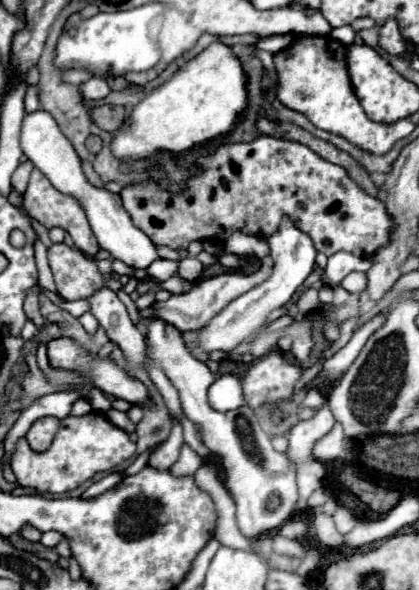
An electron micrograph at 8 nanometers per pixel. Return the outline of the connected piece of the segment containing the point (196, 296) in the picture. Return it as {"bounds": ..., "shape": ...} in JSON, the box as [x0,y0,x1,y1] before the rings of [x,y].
{"bounds":[138,256,273,331],"shape":[[[266,256],[266,259],[260,260],[260,263],[262,266],[256,273],[250,273],[250,275],[244,275],[244,273],[222,273],[222,275],[212,277],[212,279],[202,279],[202,281],[198,281],[192,287],[190,293],[186,293],[186,295],[172,295],[168,301],[154,301],[148,309],[138,309],[138,313],[144,319],[150,319],[150,317],[162,319],[162,321],[174,325],[178,331],[198,331],[216,313],[220,313],[230,301],[234,301],[242,293],[254,289],[256,285],[260,285],[262,281],[266,281],[271,276],[273,269],[271,257]]]}

